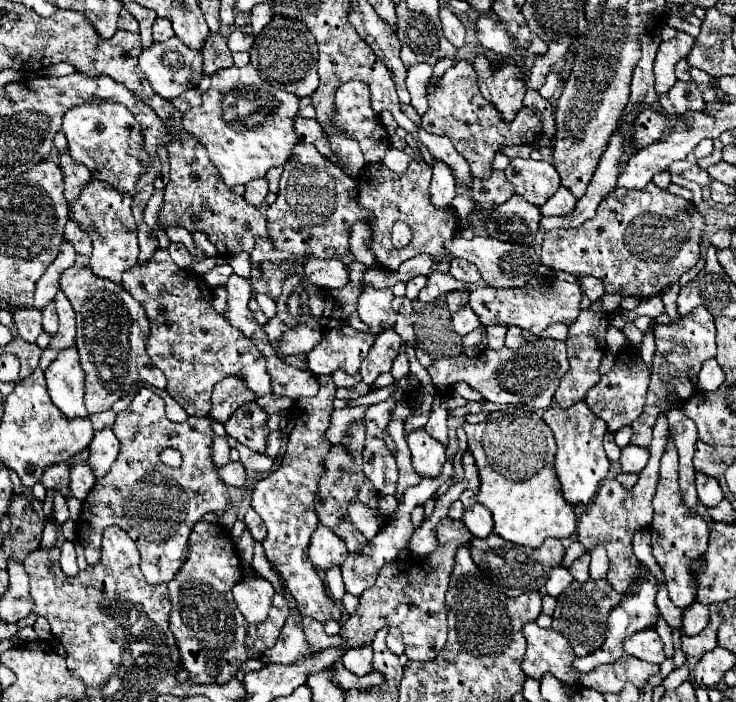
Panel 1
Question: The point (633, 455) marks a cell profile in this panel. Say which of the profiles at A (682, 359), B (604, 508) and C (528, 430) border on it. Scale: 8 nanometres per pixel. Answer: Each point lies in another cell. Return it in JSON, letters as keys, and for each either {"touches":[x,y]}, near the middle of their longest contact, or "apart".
{"A":{"touches":[639,446]},"B":{"touches":[647,462]},"C":"apart"}

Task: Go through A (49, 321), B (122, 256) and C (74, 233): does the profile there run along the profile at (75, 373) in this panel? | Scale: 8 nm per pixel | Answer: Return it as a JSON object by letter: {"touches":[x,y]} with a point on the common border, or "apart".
{"A":"apart","B":"apart","C":{"touches":[84,378]}}

